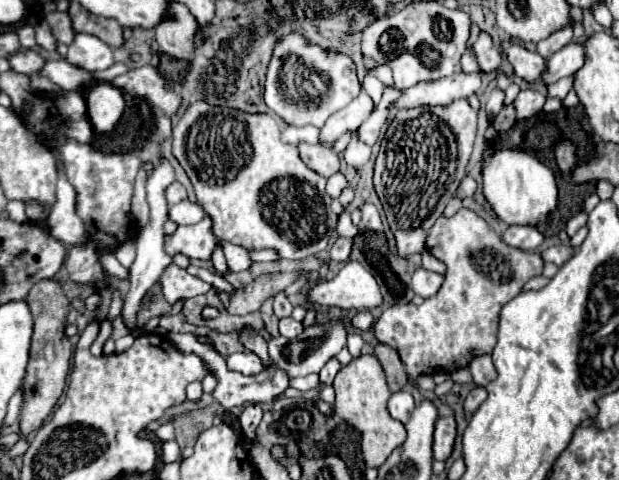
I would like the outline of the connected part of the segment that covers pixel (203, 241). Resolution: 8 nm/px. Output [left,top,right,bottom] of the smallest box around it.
[165,217,215,259]

